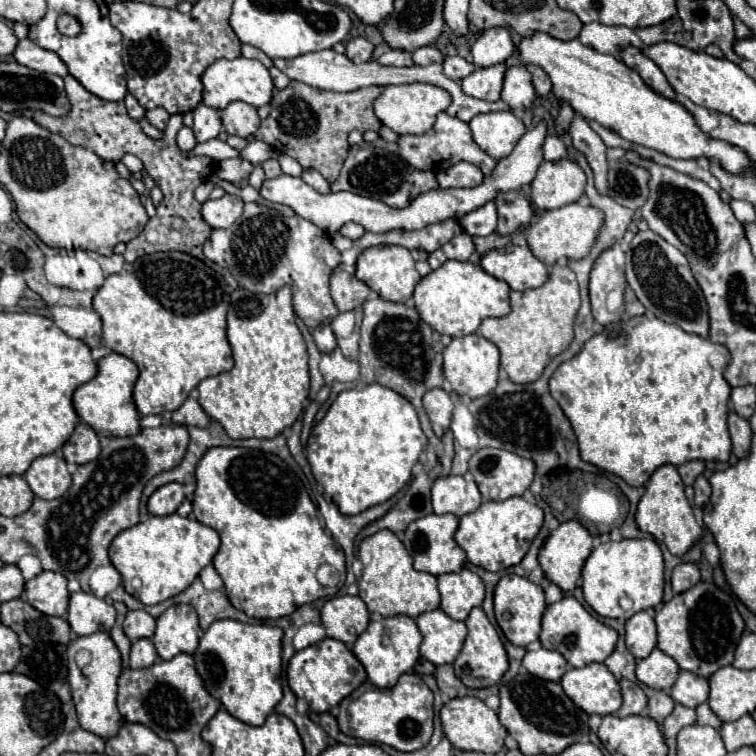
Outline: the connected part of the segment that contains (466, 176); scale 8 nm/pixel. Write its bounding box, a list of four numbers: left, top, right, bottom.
[437,162,483,188]

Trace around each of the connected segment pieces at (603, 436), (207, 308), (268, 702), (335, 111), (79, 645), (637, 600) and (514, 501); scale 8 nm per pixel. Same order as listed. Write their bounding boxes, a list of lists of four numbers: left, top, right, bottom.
[[549,316,731,486],[93,252,233,416],[197,620,283,726],[255,82,381,182],[67,632,123,740],[583,538,663,620],[455,496,543,572]]

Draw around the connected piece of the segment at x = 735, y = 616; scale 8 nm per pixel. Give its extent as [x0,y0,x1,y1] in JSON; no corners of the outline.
[655,582,745,678]

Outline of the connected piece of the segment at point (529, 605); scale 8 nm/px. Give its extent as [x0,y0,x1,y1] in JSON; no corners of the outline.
[495,574,545,646]

